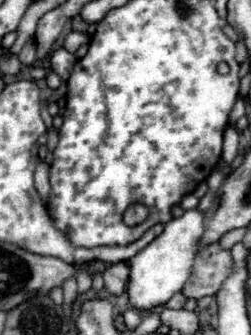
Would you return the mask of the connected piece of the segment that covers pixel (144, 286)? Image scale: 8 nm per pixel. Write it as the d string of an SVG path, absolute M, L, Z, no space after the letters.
M184 211L182 217L166 223L162 235L154 239L138 257L128 261L130 267L130 285L128 297L138 309L152 309L158 305L166 305L166 301L182 291L186 277L190 275L194 255L198 251L198 237L202 235L202 213L200 211Z

